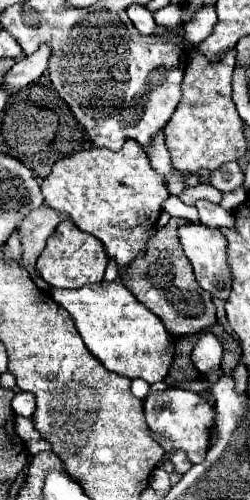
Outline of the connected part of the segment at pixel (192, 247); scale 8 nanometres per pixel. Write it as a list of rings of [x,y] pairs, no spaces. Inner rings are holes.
[[[186,224],[180,228],[180,242],[194,266],[198,284],[210,292],[210,296],[226,300],[232,282],[226,262],[226,238],[220,230],[202,224]]]

